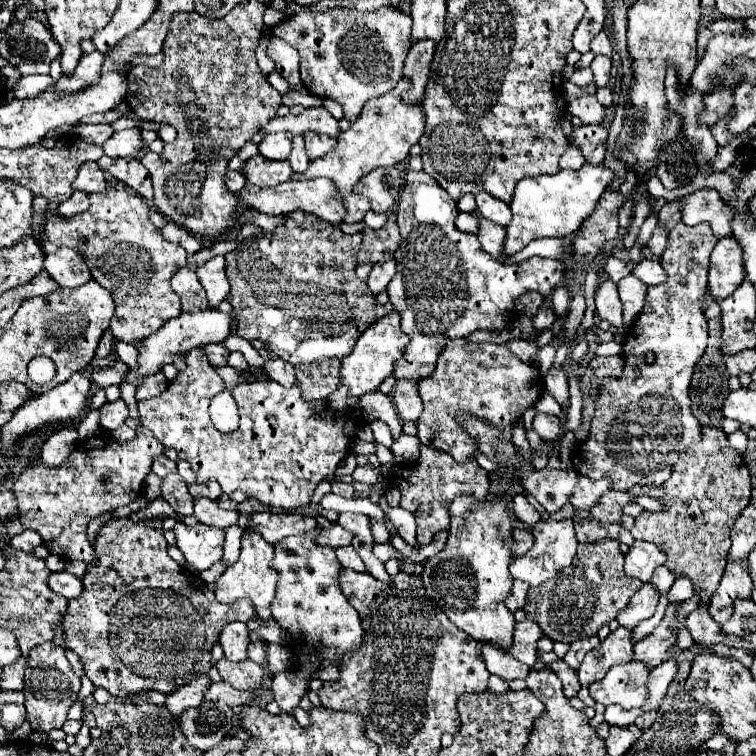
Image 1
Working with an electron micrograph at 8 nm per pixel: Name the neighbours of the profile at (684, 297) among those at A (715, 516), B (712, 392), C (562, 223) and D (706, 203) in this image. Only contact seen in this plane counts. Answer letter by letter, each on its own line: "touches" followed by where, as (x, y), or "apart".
A: touches (682, 453)
B: touches (689, 389)
C: apart
D: touches (699, 223)

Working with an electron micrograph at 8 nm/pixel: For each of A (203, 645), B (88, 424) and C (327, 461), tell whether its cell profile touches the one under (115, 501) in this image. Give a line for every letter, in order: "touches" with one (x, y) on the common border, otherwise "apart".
A: touches (94, 556)
B: touches (88, 437)
C: touches (153, 435)

